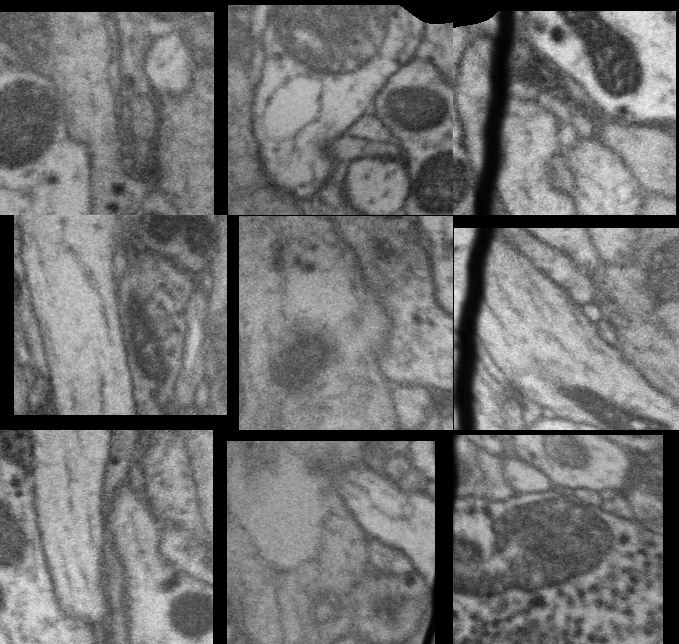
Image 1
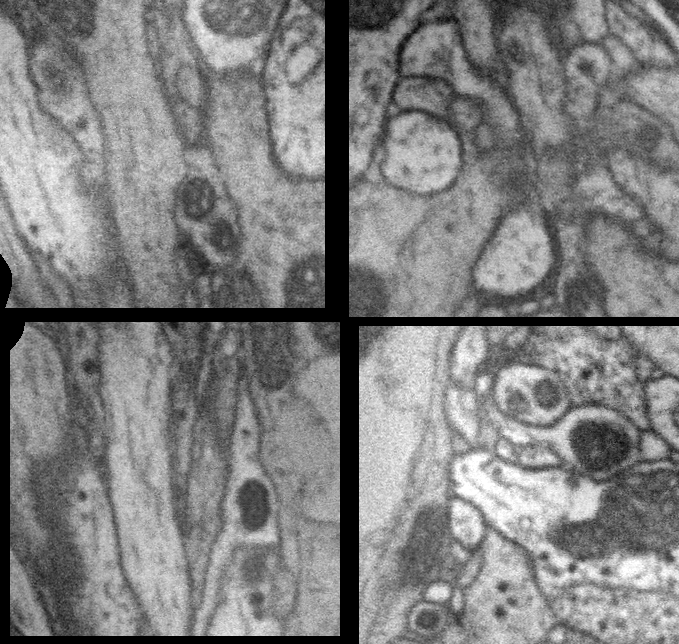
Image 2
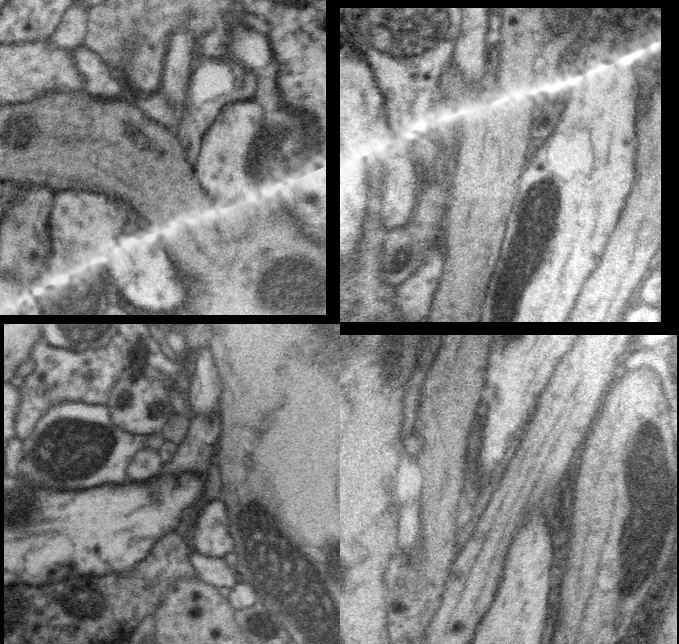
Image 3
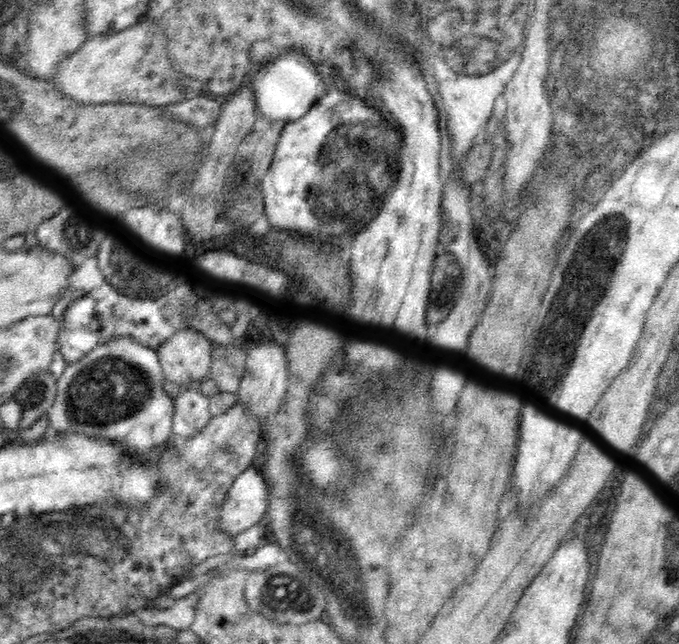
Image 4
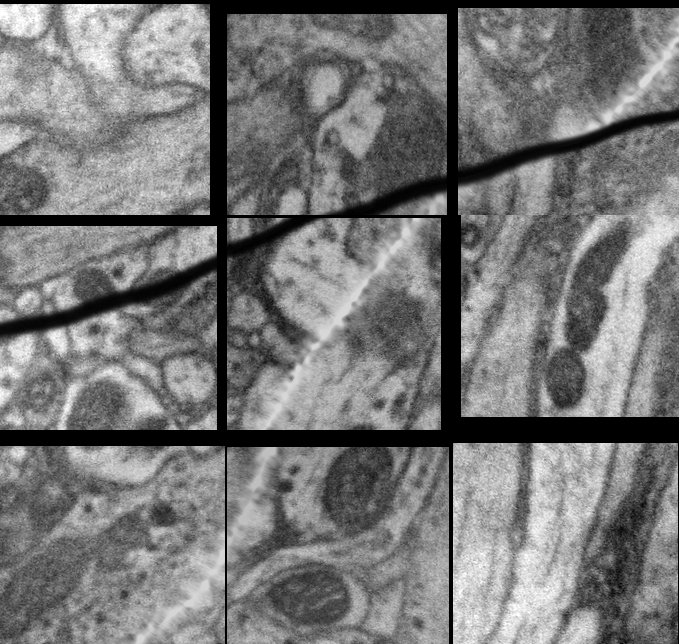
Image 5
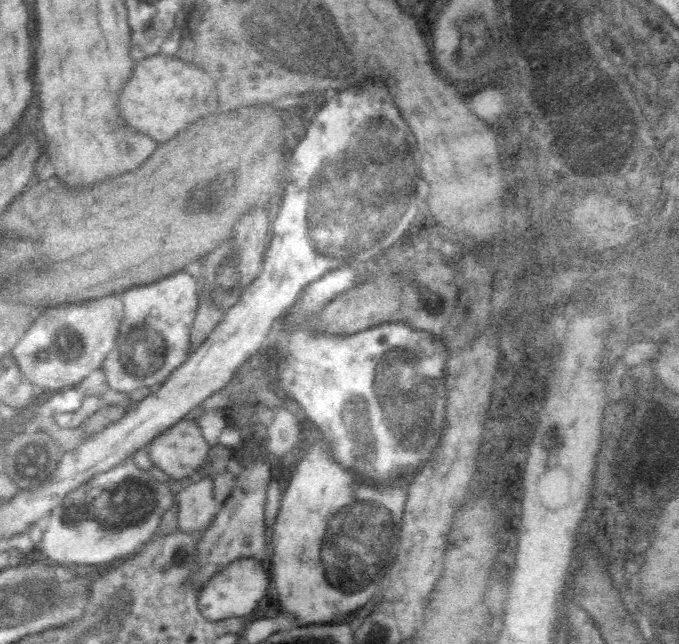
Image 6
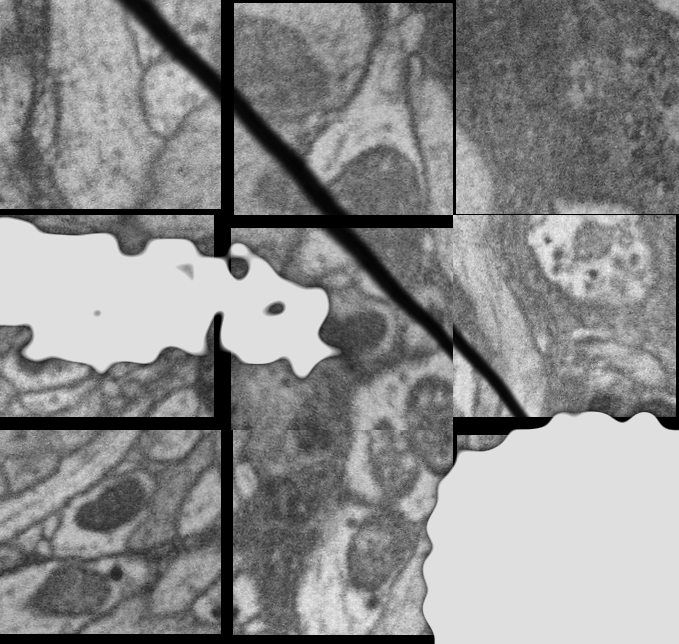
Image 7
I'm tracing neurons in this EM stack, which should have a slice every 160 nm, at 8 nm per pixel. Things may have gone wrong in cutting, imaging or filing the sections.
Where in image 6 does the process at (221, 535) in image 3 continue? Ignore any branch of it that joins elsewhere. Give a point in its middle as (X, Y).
(239, 588)

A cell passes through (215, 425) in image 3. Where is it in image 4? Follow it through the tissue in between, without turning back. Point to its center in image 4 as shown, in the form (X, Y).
(39, 576)

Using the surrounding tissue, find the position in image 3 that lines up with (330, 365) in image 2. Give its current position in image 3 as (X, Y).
(336, 365)

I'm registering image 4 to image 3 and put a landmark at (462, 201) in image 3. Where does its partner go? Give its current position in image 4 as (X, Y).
(523, 226)

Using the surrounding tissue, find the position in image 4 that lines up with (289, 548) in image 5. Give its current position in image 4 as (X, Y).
(263, 546)

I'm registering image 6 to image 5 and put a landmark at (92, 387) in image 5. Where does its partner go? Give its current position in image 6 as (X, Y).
(93, 464)

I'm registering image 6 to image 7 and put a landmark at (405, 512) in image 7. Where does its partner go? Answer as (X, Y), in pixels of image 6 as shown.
(378, 510)

